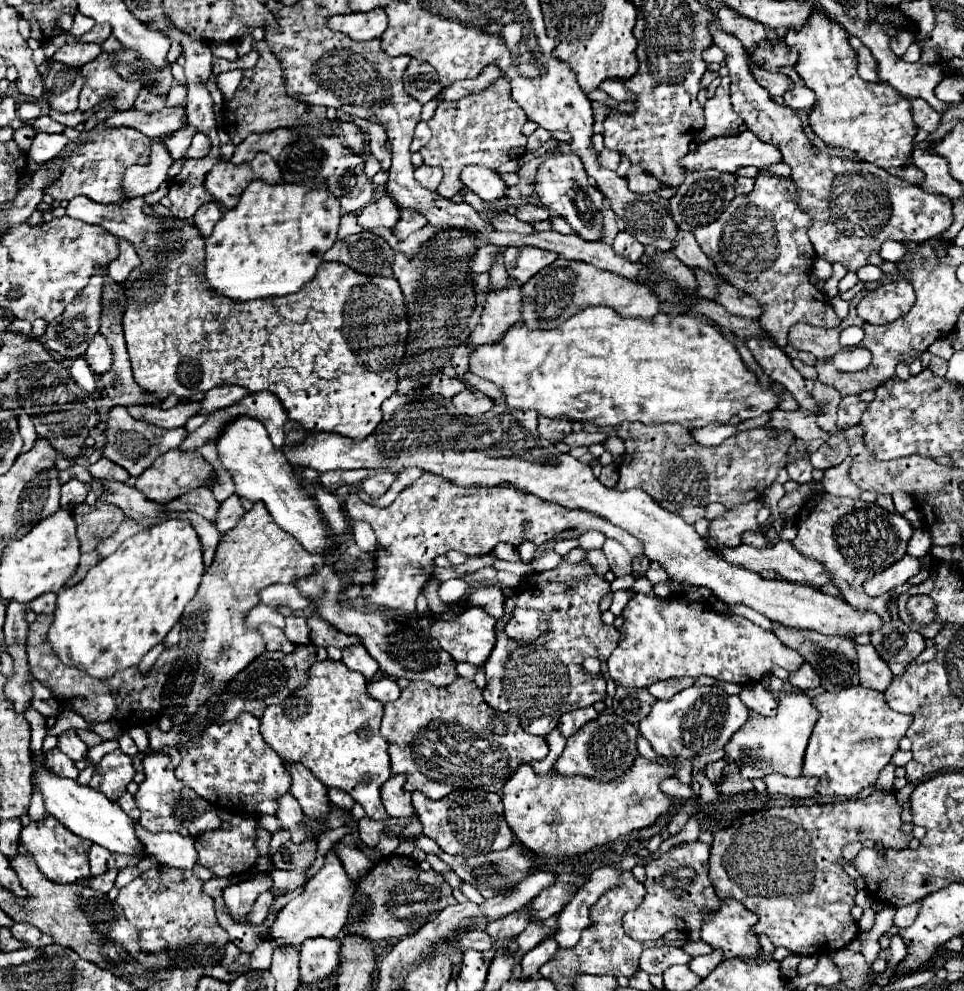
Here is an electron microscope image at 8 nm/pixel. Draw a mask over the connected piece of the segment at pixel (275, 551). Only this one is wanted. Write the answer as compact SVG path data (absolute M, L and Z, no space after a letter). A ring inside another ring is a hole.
M257 501L253 509L221 537L215 559L205 571L197 595L183 611L181 649L163 689L163 715L169 715L175 725L183 723L209 695L221 691L233 675L265 651L259 631L245 629L243 625L245 613L259 603L257 593L261 589L273 583L293 583L299 577L319 571L323 565L325 553L305 551L293 535L275 524L265 505Z

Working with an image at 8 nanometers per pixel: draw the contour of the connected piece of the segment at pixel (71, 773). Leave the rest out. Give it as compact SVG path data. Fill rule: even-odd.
M57 747L45 753L45 763L47 763L47 767L49 767L53 773L57 773L57 775L61 775L61 777L77 779L77 775L79 775L79 769L75 767L75 761L69 759L69 757L67 757L61 749L57 749Z

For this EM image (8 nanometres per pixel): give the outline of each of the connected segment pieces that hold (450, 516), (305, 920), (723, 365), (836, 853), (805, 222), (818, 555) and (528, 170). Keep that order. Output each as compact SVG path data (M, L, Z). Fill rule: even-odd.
M425 471L413 485L405 487L389 507L363 503L351 493L345 501L345 509L353 521L367 521L377 535L375 589L371 591L369 601L407 613L415 611L415 599L433 573L433 559L451 549L465 555L485 555L501 541L519 545L521 539L529 539L535 545L541 545L555 539L565 529L595 529L605 533L605 537L623 543L633 557L643 552L643 544L633 535L593 513L565 509L507 487L457 487L455 483L449 483L449 479L445 481L441 475L429 471ZM523 521L531 523L529 531L521 529Z
M331 849L325 855L323 867L307 881L303 893L297 895L295 899L291 899L279 911L279 915L271 927L271 935L275 937L275 941L279 945L297 945L297 947L305 939L317 937L317 935L339 937L339 933L343 931L343 927L347 923L349 907L351 907L353 895L355 895L355 885L357 885L357 881L351 881L347 877L347 871L345 871L339 855L335 855L335 849Z
M589 307L579 311L577 315L573 315L571 319L567 319L559 329L549 329L549 331L533 331L529 327L525 327L525 323L515 323L513 327L509 327L503 335L503 339L499 339L493 345L481 345L475 347L469 355L469 371L475 373L481 379L487 379L495 385L499 385L505 393L505 405L511 409L521 409L521 411L531 411L535 409L539 415L551 417L551 419L569 419L569 421L589 421L595 423L599 427L615 427L623 421L641 421L645 425L657 425L657 423L679 423L687 429L699 429L705 427L709 423L729 423L733 417L745 421L751 417L759 417L765 411L773 411L779 405L779 395L773 389L761 389L755 373L751 373L745 363L741 361L741 355L737 353L737 349L715 329L715 325L711 325L707 319L699 319L695 315L689 313L679 313L679 315L669 315L665 311L657 313L653 319L641 319L641 317L621 317L617 315L617 311L613 311L611 307Z
M871 793L865 799L849 799L849 801L841 801L841 803L833 803L833 805L791 805L791 807L773 807L773 809L763 809L763 811L757 811L757 813L749 813L747 817L743 817L743 821L735 823L733 827L715 833L715 841L711 845L711 859L709 859L709 879L711 879L719 899L733 897L733 899L741 901L747 909L751 909L759 917L757 925L753 925L753 931L757 935L761 935L761 933L769 935L769 939L775 947L785 947L785 949L789 949L791 953L797 953L797 955L829 955L831 951L839 951L839 949L847 947L859 935L857 923L851 917L851 909L855 905L853 901L855 901L855 895L857 895L855 879L851 879L845 873L845 867L839 863L841 857L843 857L841 855L843 847L847 843L855 843L855 841L861 841L861 843L863 841L873 841L873 843L879 843L885 849L907 849L909 841L913 839L913 833L907 833L907 831L901 829L903 827L901 813L903 813L903 807L899 805L899 801L893 793Z
M759 171L755 177L755 189L745 197L735 197L721 217L693 235L703 253L713 259L717 271L737 289L753 295L761 303L761 327L775 339L791 359L815 365L815 357L803 351L795 351L787 345L787 333L797 323L809 323L817 327L837 327L841 319L833 307L827 305L829 297L809 283L809 275L815 261L813 245L807 237L813 219L797 205L797 187L793 181Z
M823 495L821 499L833 499L825 503L831 503L835 507L825 505L825 511L803 509L797 523L797 537L791 541L793 547L801 555L825 565L825 569L833 575L835 585L841 591L845 591L845 601L851 607L857 607L859 611L873 611L882 621L890 621L891 615L886 607L887 602L891 600L890 592L876 598L867 597L861 585L863 581L891 567L905 555L907 541L913 531L911 525L903 519L903 515L889 513L861 499L853 501L847 497L831 497L831 495Z
M535 157L535 159L527 161L527 163L519 169L519 173L517 173L517 175L519 175L519 183L507 189L507 197L519 199L519 197L529 197L529 195L533 195L533 191L535 191L535 171L537 171L537 167L539 167L541 161L543 161L541 157Z

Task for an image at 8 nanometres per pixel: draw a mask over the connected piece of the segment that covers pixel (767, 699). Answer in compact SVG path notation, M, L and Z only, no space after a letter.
M761 683L745 685L739 697L741 697L741 701L745 703L745 707L749 711L757 711L757 713L761 713L765 717L771 717L773 713L777 713L775 697Z

